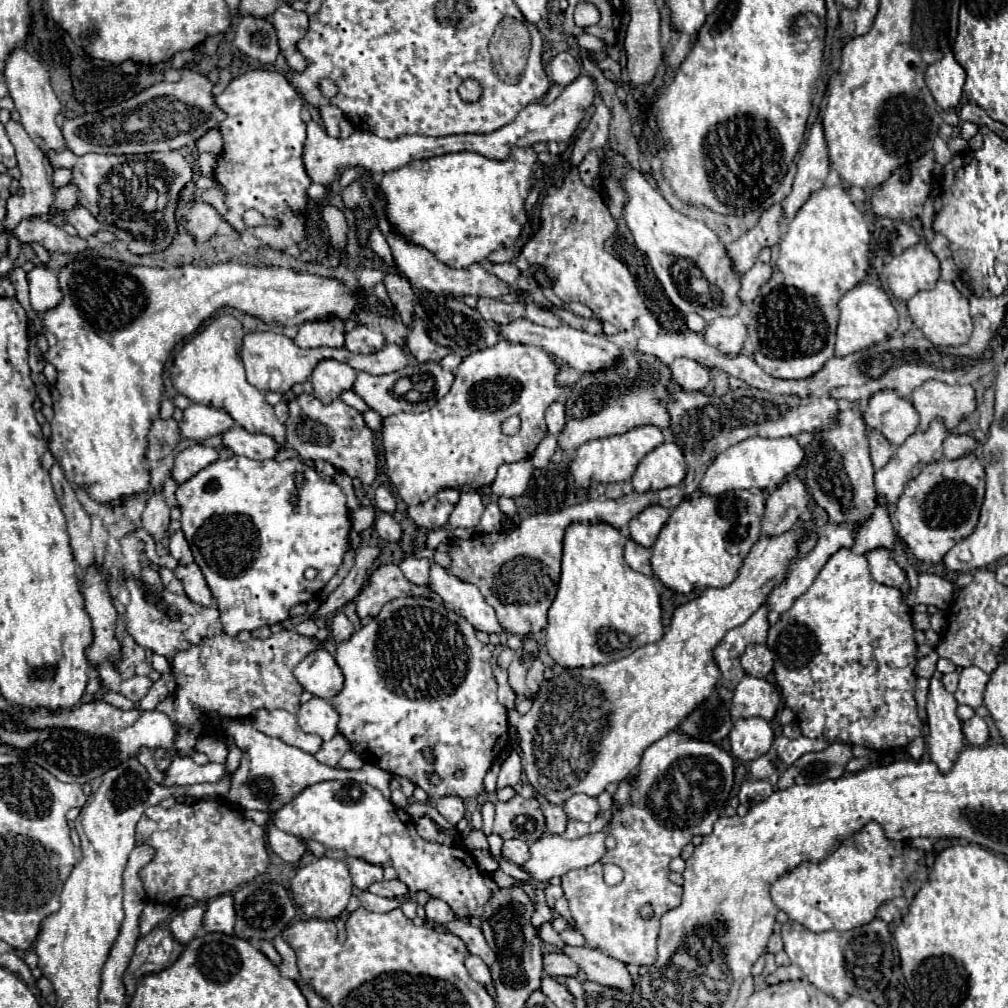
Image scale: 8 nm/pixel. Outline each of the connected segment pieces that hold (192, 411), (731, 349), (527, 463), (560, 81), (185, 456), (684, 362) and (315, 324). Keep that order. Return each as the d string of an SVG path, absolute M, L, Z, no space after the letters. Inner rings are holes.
M193 403L183 411L183 421L179 423L179 429L183 437L205 441L213 435L221 435L229 431L233 425L235 421L231 419L229 413L219 411L215 407Z
M739 315L717 317L705 329L705 341L725 355L737 355L747 337L747 327Z
M531 459L501 465L499 471L497 471L497 479L491 483L491 489L493 489L495 495L515 499L515 497L523 495L523 491L527 489L531 473L533 473Z
M559 53L553 61L551 61L551 79L553 83L567 87L569 83L573 83L579 75L581 75L581 63L569 55L569 53Z
M201 443L191 445L175 457L175 467L173 467L171 475L177 483L185 483L187 479L191 479L191 475L199 473L203 467L211 465L217 459L219 459L219 453L213 447L207 447Z
M681 357L671 363L671 373L673 379L685 389L685 391L703 391L711 379L709 369L693 359Z
M341 317L307 321L299 327L299 347L343 347L345 343L345 321Z

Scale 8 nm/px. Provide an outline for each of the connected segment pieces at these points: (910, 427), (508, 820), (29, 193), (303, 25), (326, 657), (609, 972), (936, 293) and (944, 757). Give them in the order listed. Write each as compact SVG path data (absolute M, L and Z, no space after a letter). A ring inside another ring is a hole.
M893 389L877 391L869 399L869 407L863 413L863 419L867 427L883 433L895 445L901 445L917 431L919 425L919 415L913 403L899 397Z
M515 795L505 803L497 801L493 831L503 839L521 839L527 845L535 843L535 839L545 833L541 803L535 797L525 799L521 795Z
M7 121L5 123L5 129L7 129L7 135L9 135L11 143L15 145L15 153L17 153L17 161L19 161L19 169L21 169L19 183L23 187L23 195L11 197L7 201L5 231L9 231L9 221L23 221L23 219L31 219L31 217L45 217L49 213L51 199L53 199L53 185L51 185L51 181L47 177L47 171L45 171L45 155L29 139L29 135L23 129L23 125L17 123L17 121Z
M283 3L283 5L279 5L279 9L275 9L275 13L271 15L271 21L275 25L275 31L279 37L279 47L287 59L287 65L291 67L291 71L303 73L307 69L309 61L299 53L297 43L307 33L309 15L305 11L293 9L291 3Z
M325 649L307 655L295 667L295 677L305 691L321 699L335 697L343 689L343 681L345 681L335 657Z
M565 947L563 953L567 953L579 965L579 969L585 971L587 981L633 993L635 981L625 963L619 963L617 959L611 959L603 951L595 951L591 947Z
M939 281L935 285L935 289L931 291L919 291L917 295L913 295L907 301L909 307L909 315L915 323L915 327L919 327L923 331L923 335L933 343L933 345L963 345L969 341L971 333L973 333L973 321L969 315L969 301L967 297L963 297L953 283L947 281Z
M935 675L929 679L927 717L929 757L933 763L937 763L939 771L947 773L963 751L965 737L957 717L957 701L953 693L945 691L941 679Z

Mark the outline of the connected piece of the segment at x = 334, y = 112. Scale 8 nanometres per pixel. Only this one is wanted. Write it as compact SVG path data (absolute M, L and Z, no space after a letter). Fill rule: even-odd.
M325 105L325 107L321 107L319 111L321 111L321 119L323 119L323 123L325 123L327 133L329 133L331 137L339 135L339 119L343 117L343 113L339 111L339 107L335 107L335 105Z

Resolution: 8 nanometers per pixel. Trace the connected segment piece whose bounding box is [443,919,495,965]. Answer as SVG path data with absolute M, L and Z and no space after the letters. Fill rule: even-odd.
M453 919L449 923L443 923L445 929L449 929L453 935L461 937L463 943L467 945L469 953L481 957L487 965L491 965L495 961L495 953L491 951L491 947L487 945L487 941L483 939L483 933L479 927L471 925L469 921L461 921L461 919Z

